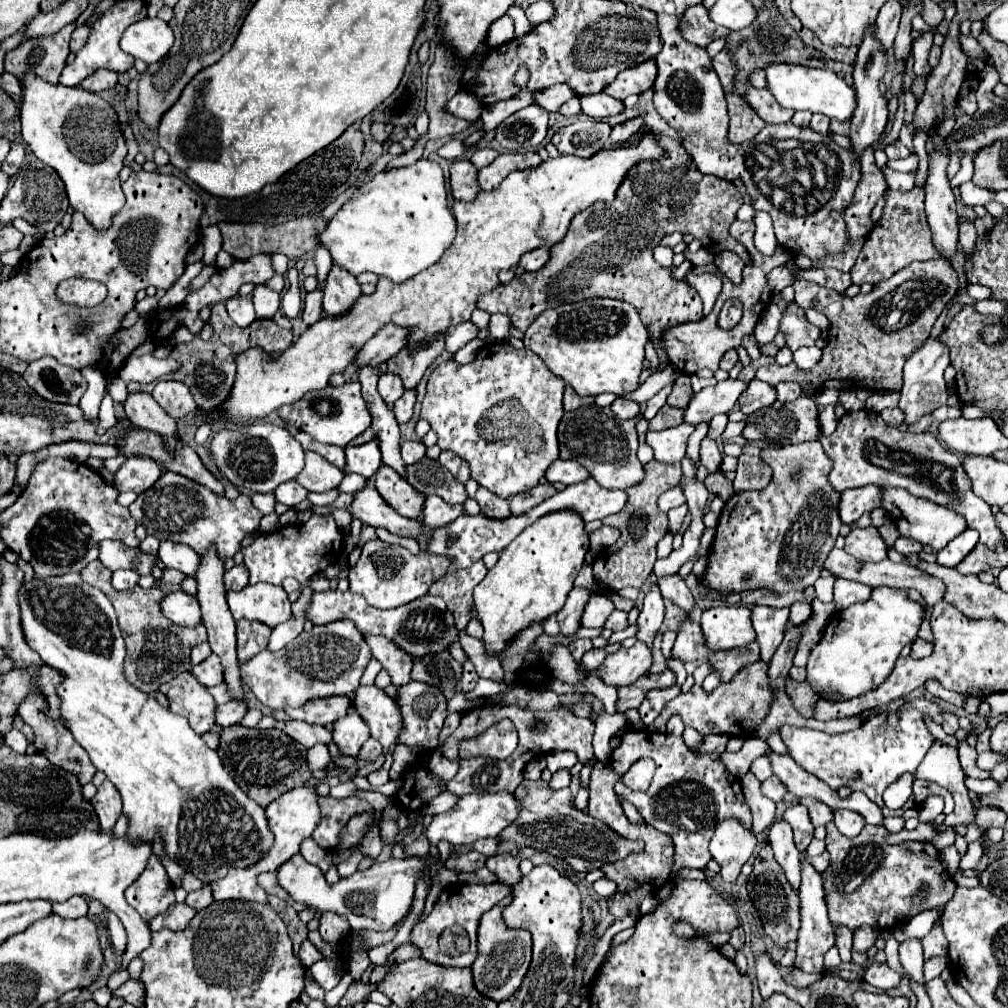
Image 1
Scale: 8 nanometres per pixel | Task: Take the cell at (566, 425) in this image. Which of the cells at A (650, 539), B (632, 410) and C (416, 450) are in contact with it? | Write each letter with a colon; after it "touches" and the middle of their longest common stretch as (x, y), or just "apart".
A: touches (638, 481)
B: touches (617, 416)
C: apart

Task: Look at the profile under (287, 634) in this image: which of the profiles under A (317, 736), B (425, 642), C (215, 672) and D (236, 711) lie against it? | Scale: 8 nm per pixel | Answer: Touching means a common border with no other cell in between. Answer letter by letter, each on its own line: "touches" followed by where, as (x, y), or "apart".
A: apart
B: touches (306, 605)
C: apart
D: apart

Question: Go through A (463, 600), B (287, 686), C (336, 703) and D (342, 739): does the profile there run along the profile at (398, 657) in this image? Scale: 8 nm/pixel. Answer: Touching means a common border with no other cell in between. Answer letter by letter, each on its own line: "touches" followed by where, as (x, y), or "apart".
A: apart
B: touches (368, 645)
C: apart
D: apart

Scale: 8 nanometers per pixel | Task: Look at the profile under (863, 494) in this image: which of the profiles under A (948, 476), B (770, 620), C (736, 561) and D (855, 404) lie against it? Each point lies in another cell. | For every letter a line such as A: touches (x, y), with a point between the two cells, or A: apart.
A: touches (861, 486)
B: apart
C: touches (837, 509)
D: apart

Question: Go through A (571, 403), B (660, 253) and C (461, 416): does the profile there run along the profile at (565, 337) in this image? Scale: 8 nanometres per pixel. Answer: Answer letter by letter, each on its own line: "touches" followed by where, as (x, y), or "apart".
A: touches (577, 394)
B: apart
C: touches (546, 365)

